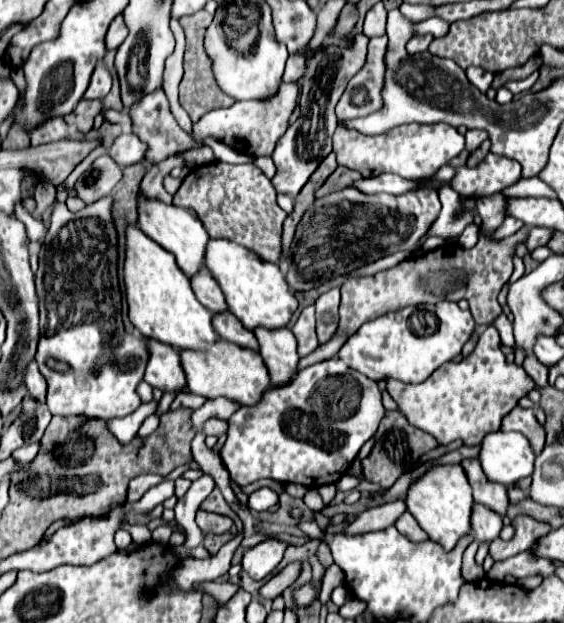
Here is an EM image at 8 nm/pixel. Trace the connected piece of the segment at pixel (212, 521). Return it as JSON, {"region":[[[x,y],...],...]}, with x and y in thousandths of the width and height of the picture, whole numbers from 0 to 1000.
{"region":[[[353,819],[349,822],[349,841],[363,857],[395,857],[395,854],[406,854],[406,848],[413,844],[413,835],[406,828]]]}

